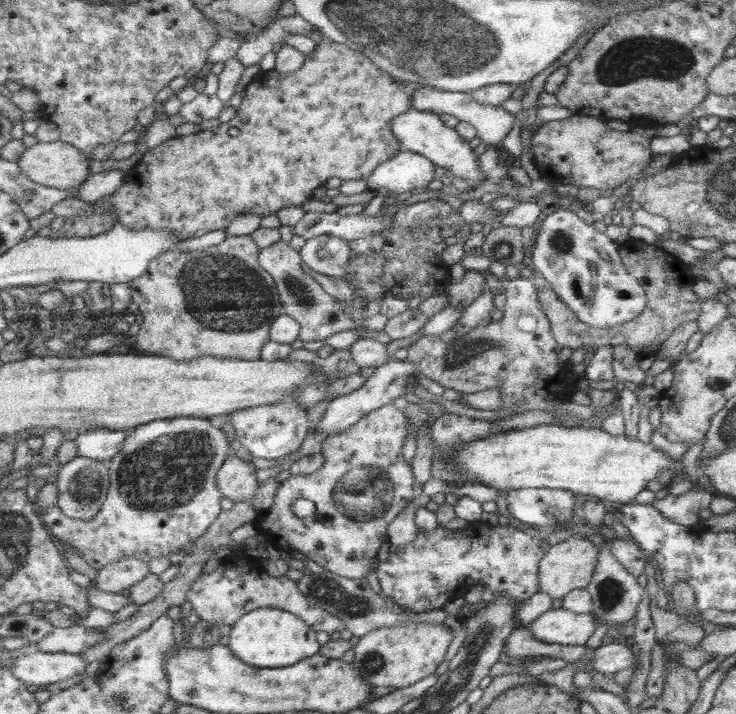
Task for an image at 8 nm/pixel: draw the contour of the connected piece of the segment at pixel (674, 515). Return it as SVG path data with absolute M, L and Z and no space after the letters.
M690 489L677 496L664 494L653 500L653 506L661 511L661 515L681 525L699 523L697 512L707 508L714 493L709 490L693 491Z

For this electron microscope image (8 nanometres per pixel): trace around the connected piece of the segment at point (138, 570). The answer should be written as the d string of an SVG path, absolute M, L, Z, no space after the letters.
M129 556L107 564L92 580L92 585L107 592L121 593L141 582L151 572L150 564L143 559Z

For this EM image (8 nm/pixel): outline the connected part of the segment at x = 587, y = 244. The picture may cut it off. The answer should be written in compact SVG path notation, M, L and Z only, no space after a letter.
M559 208L543 218L531 250L533 268L582 323L611 327L627 322L645 306L645 294L623 268L618 244L585 224L579 215Z

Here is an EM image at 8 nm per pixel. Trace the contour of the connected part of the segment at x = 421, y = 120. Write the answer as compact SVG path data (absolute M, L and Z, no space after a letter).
M411 108L393 119L393 132L401 142L402 151L412 151L429 158L439 169L445 167L449 171L450 177L461 177L467 183L473 180L475 187L485 180L475 168L473 148L469 146L472 143L465 141L456 128L445 124L439 114L421 112Z

